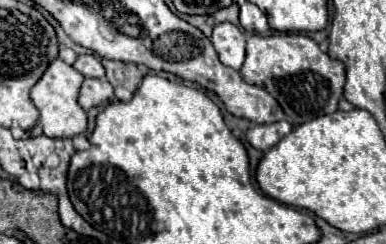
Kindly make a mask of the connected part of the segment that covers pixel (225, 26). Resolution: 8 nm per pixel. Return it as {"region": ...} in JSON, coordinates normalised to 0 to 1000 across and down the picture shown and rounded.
{"region":[[[598,90],[562,98],[552,115],[547,172],[567,221],[567,246],[593,270],[619,287],[630,246],[635,246],[635,139]]]}

